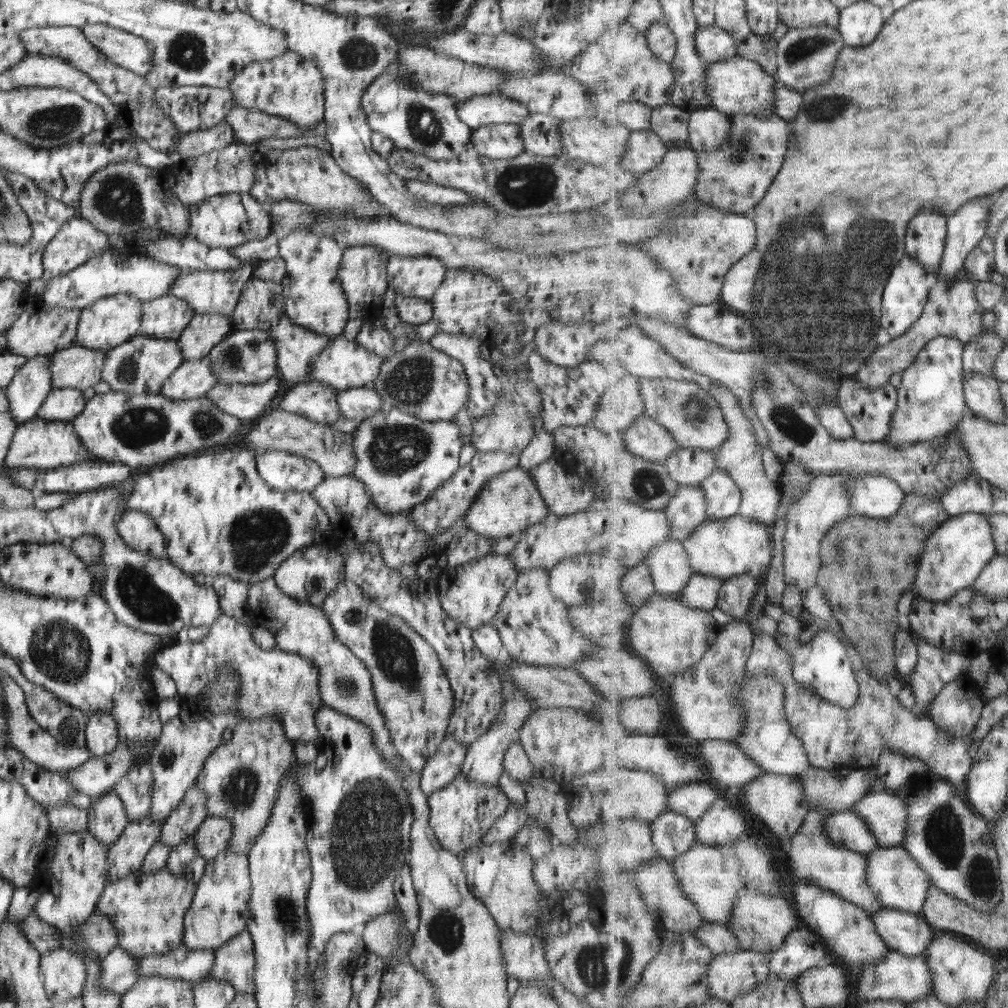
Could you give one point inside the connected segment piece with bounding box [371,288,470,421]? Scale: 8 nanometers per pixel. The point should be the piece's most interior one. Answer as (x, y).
(423, 381)

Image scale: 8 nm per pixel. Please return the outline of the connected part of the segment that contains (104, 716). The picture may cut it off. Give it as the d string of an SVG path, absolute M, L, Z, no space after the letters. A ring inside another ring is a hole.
M106 711L97 712L87 720L86 746L90 750L90 759L108 756L119 744L116 720Z

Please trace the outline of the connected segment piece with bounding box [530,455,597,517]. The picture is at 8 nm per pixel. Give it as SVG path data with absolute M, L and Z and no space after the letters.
M554 455L530 472L547 507L558 517L580 512L597 498L592 486L570 474Z

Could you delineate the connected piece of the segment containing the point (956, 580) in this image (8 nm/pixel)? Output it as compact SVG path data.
M976 511L954 515L929 540L915 586L916 593L932 601L950 600L961 590L974 587L999 553L989 515Z

